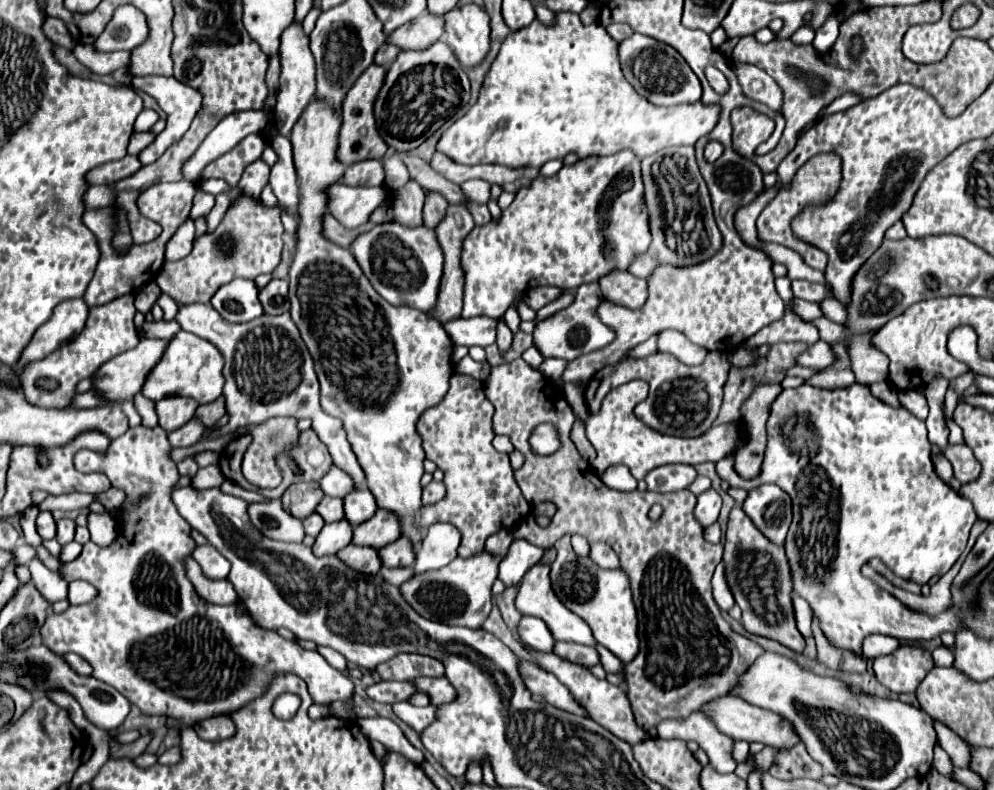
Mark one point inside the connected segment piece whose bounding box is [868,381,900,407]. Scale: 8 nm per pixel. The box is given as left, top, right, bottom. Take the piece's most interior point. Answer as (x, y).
(884, 392)

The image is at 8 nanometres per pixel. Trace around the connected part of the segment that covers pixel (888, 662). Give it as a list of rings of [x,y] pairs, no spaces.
[[[908,645],[888,657],[874,659],[872,665],[876,679],[894,693],[914,693],[932,667],[934,661],[928,651]]]

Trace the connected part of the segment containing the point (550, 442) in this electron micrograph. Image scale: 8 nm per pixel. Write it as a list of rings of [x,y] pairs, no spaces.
[[[540,423],[530,437],[532,453],[536,455],[552,455],[556,449],[560,449],[560,435],[558,429],[552,423]]]

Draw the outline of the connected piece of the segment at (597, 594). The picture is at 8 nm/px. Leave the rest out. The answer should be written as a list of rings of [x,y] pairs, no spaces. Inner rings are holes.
[[[570,535],[562,537],[554,547],[558,551],[550,573],[554,593],[572,613],[590,625],[598,643],[610,649],[622,663],[630,663],[638,655],[640,641],[628,575],[622,569],[600,569],[590,557],[576,555],[570,545]]]

